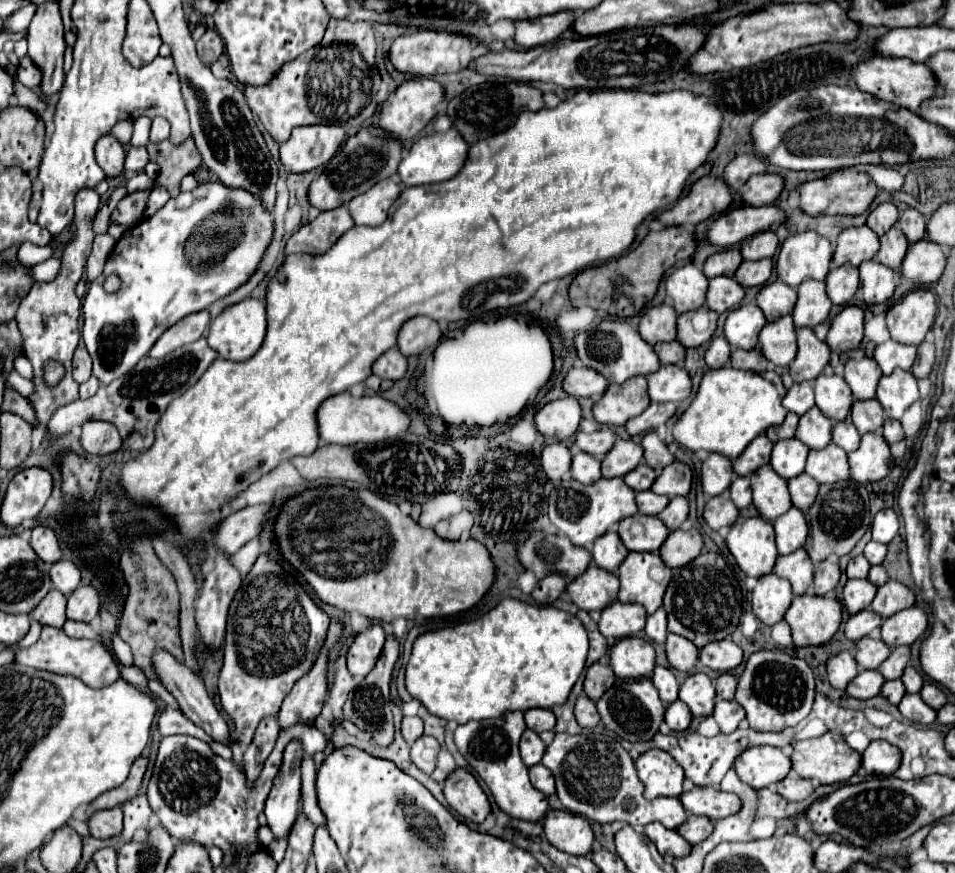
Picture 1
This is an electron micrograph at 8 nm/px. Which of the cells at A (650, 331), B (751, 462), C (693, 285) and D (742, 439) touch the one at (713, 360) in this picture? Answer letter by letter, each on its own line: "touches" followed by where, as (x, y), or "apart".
A: apart
B: apart
C: apart
D: touches (719, 367)

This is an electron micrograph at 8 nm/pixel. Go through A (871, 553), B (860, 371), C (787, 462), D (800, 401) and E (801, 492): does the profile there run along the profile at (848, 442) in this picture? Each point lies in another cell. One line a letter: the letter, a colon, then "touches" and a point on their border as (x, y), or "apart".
A: apart
B: apart
C: apart
D: apart
E: apart

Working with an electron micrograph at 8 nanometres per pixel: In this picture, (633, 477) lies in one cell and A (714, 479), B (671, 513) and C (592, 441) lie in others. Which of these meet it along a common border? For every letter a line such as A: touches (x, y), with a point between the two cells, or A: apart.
A: apart
B: apart
C: apart

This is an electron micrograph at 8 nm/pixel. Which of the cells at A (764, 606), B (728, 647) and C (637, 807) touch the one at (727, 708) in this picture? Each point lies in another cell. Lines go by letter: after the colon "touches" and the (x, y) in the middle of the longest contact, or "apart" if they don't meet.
A: apart
B: apart
C: apart

